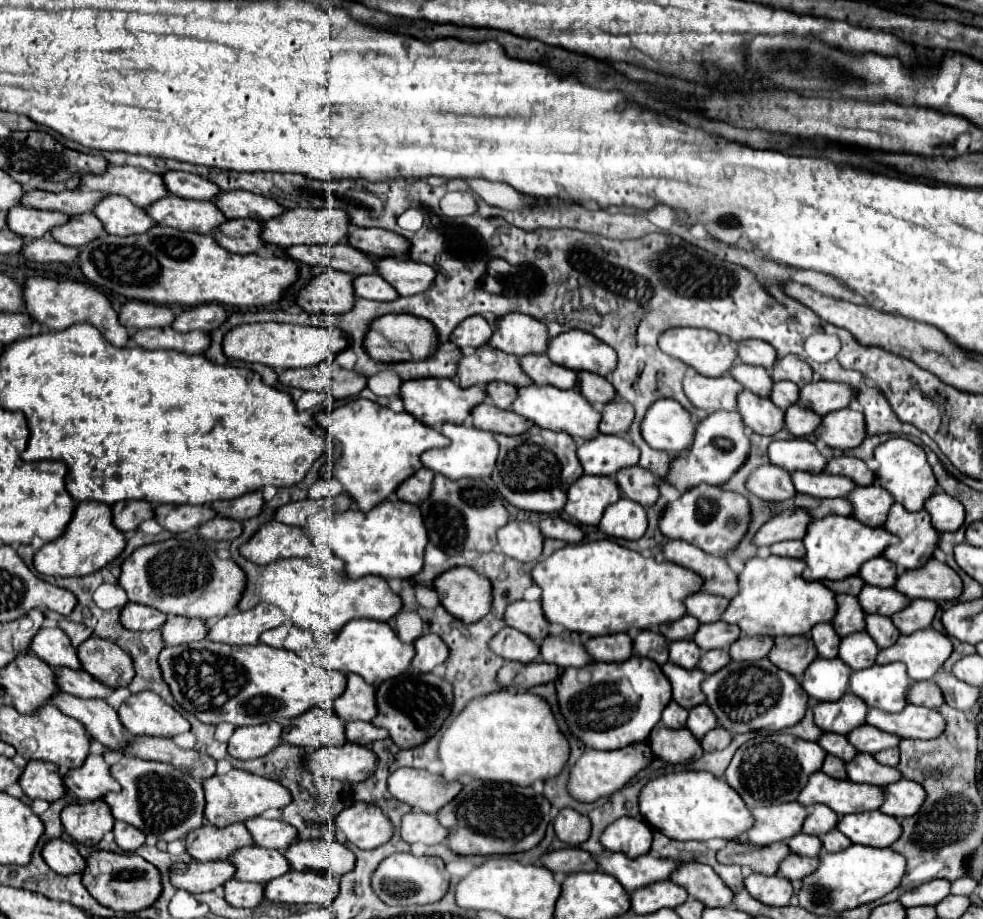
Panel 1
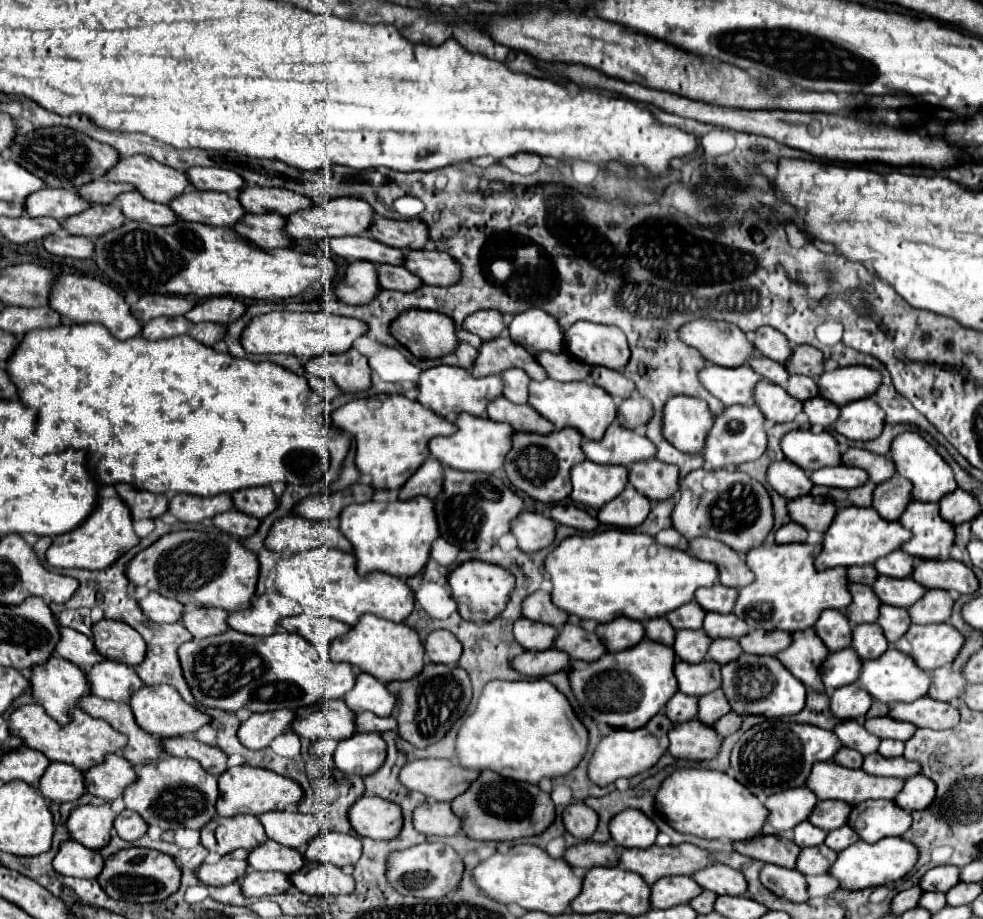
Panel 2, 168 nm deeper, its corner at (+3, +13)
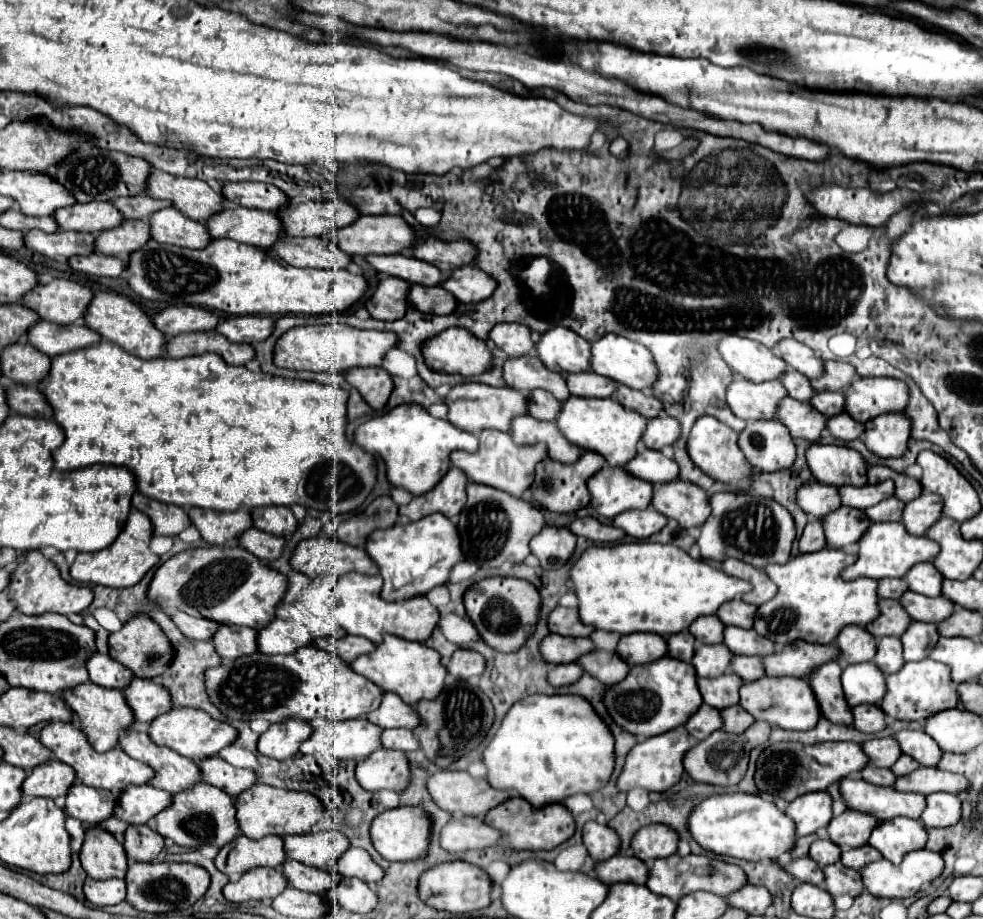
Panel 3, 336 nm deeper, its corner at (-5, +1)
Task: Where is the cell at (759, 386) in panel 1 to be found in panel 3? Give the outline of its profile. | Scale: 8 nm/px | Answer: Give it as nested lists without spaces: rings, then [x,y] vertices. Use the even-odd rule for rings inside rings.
[[[787,370],[785,374],[781,374],[779,380],[781,380],[781,384],[785,386],[787,394],[789,394],[791,398],[795,398],[795,400],[809,402],[809,398],[813,396],[813,388],[811,388],[809,380],[807,380],[803,374],[795,372],[795,370]]]

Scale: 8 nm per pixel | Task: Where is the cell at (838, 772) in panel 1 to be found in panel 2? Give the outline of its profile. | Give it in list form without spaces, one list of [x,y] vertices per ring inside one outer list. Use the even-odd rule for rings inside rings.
[[[841,748],[833,760],[841,766],[847,766],[847,768],[861,768],[861,764],[863,764],[863,756],[851,748]]]

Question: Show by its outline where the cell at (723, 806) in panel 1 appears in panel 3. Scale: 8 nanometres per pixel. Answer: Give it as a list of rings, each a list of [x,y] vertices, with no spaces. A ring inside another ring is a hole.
[[[719,792],[719,794],[711,794],[711,796],[703,798],[691,810],[687,826],[689,826],[693,840],[701,848],[715,852],[715,854],[727,854],[727,856],[743,858],[743,860],[777,860],[795,842],[795,822],[789,816],[785,816],[781,810],[777,810],[773,802],[763,800],[757,794],[745,794],[745,792]]]

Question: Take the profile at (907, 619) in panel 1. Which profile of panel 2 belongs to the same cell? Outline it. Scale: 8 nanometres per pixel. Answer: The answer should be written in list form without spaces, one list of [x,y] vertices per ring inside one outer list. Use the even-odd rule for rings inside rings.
[[[927,590],[925,598],[909,608],[913,624],[941,624],[951,618],[953,596],[947,590]]]

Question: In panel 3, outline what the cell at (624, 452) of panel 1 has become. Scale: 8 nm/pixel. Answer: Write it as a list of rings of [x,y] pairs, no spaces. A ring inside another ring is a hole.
[[[637,446],[637,454],[623,466],[629,474],[647,480],[651,484],[661,484],[677,478],[677,462],[663,456],[659,450],[649,450],[647,446]]]

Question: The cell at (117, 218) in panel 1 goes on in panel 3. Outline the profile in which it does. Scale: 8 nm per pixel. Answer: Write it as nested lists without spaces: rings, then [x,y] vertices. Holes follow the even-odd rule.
[[[175,208],[157,210],[157,214],[151,214],[147,222],[151,228],[151,238],[163,244],[183,248],[205,248],[211,240],[205,224],[183,216]]]

